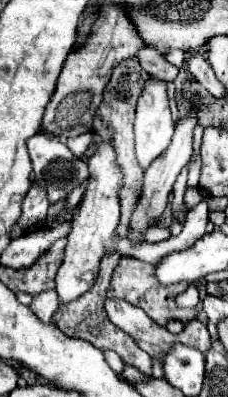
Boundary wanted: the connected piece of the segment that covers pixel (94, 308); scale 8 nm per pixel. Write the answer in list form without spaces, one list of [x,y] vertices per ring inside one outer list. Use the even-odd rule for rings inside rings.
[[[105,255],[103,261],[101,261],[101,269],[99,269],[99,277],[95,281],[95,285],[85,293],[81,295],[79,299],[59,307],[53,315],[53,323],[67,335],[73,335],[73,337],[79,337],[79,339],[85,339],[89,343],[93,343],[95,347],[105,347],[105,349],[113,349],[125,363],[137,367],[139,371],[151,375],[151,357],[131,339],[131,335],[127,335],[125,331],[119,331],[119,327],[115,327],[107,315],[105,315],[105,309],[103,309],[103,301],[105,301],[105,293],[109,289],[109,283],[111,283],[111,275],[113,275],[113,269],[119,265],[121,261],[121,255]]]

